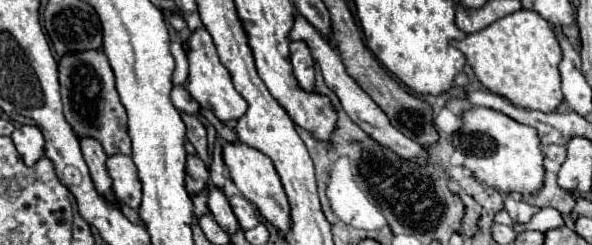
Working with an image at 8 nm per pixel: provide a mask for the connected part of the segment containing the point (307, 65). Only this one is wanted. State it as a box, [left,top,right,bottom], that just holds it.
[290,42,316,90]

